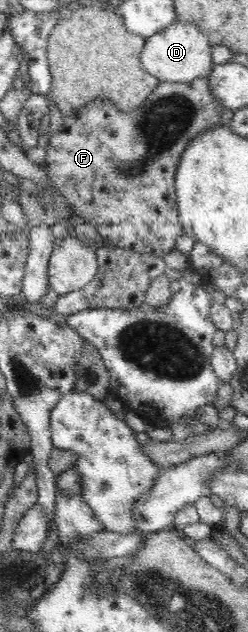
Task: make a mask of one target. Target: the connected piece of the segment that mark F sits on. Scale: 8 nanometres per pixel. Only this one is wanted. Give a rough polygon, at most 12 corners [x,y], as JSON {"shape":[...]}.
{"shape":[[208,77],[122,112],[63,116],[21,193],[27,228],[68,209],[157,257],[184,234],[179,158],[220,125]]}

